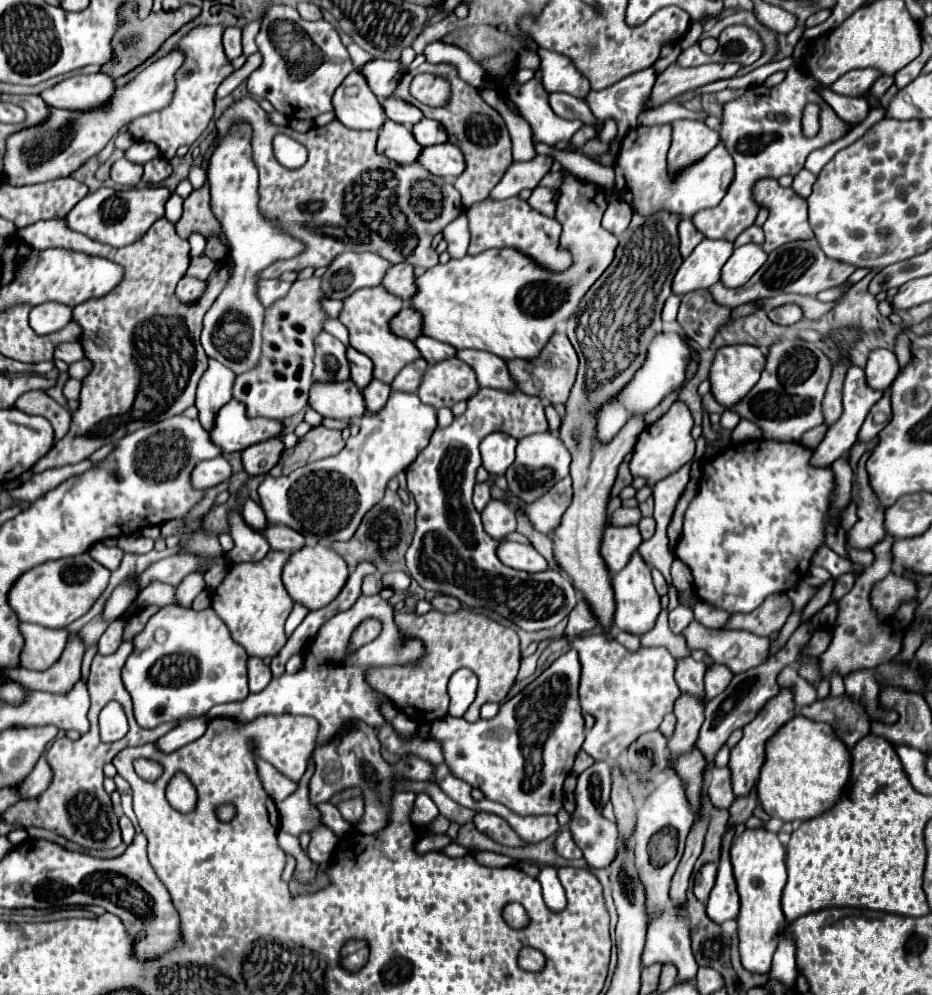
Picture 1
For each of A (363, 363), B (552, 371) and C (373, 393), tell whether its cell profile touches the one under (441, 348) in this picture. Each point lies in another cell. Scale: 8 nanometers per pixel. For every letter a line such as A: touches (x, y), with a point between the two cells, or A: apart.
A: apart
B: apart
C: apart

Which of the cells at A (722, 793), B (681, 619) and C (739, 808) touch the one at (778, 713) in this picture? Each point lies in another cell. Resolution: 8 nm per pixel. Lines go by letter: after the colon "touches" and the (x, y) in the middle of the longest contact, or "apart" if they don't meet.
A: touches (730, 780)
B: apart
C: touches (745, 794)

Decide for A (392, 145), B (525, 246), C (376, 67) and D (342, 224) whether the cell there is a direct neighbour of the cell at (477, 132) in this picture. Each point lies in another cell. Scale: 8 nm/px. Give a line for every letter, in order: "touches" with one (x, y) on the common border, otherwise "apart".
A: apart
B: touches (476, 202)
C: touches (398, 84)
D: touches (459, 194)

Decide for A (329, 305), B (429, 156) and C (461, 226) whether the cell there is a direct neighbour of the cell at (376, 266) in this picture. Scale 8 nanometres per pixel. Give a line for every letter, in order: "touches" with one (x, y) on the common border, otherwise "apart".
A: touches (335, 298)
B: apart
C: apart

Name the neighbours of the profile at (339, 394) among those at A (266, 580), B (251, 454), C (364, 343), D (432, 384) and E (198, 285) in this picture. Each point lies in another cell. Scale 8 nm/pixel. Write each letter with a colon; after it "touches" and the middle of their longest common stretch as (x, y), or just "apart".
A: apart
B: apart
C: apart
D: apart
E: apart

